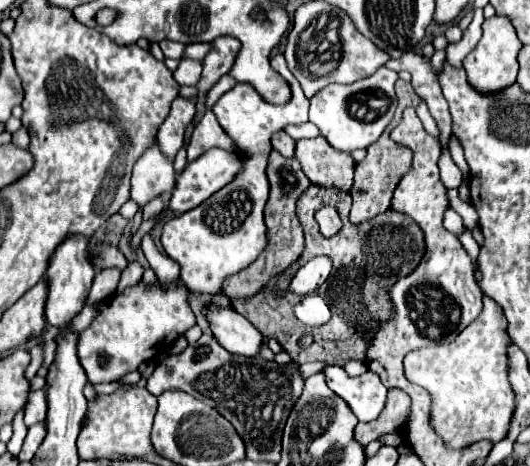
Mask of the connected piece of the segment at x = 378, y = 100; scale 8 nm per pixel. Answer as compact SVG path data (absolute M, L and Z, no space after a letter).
M381 66L373 76L357 80L349 86L329 84L311 98L309 120L321 130L321 136L325 136L327 142L341 152L367 148L369 144L379 140L385 126L393 120L393 114L397 110L397 78L397 72Z

